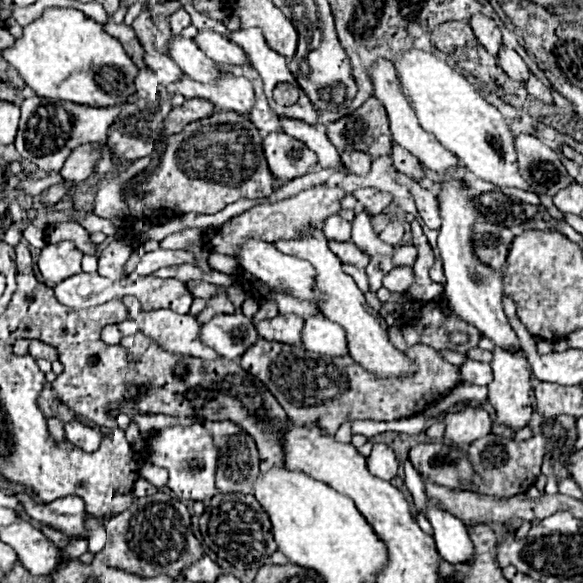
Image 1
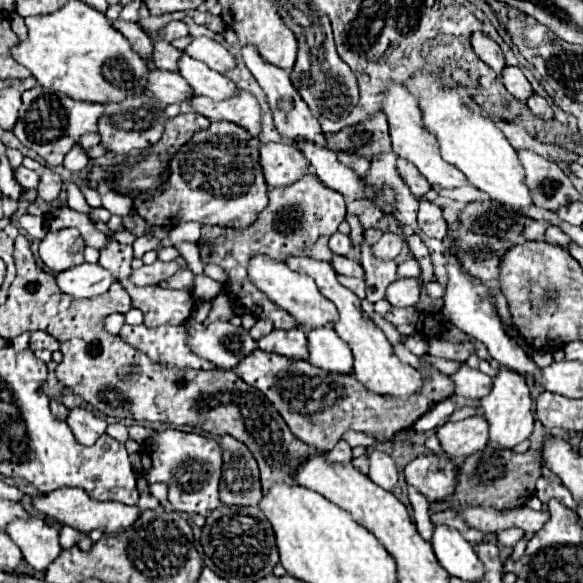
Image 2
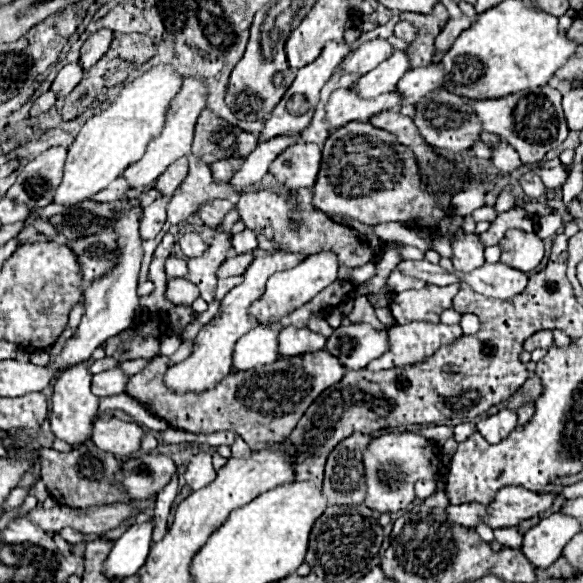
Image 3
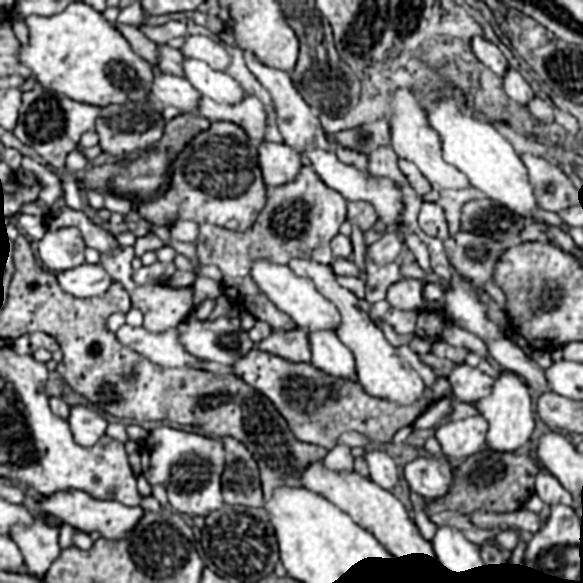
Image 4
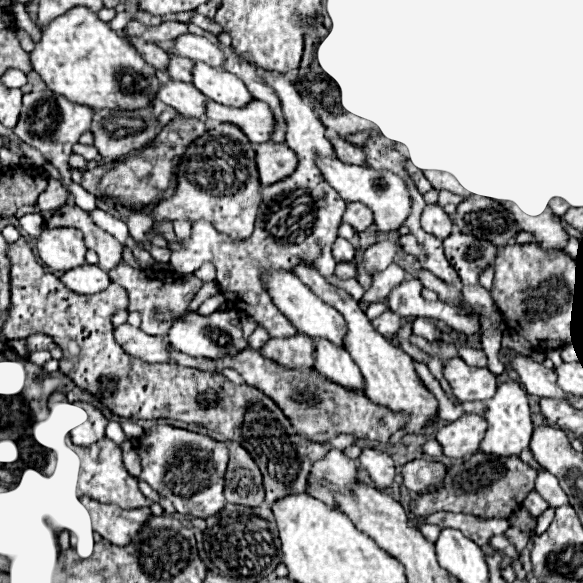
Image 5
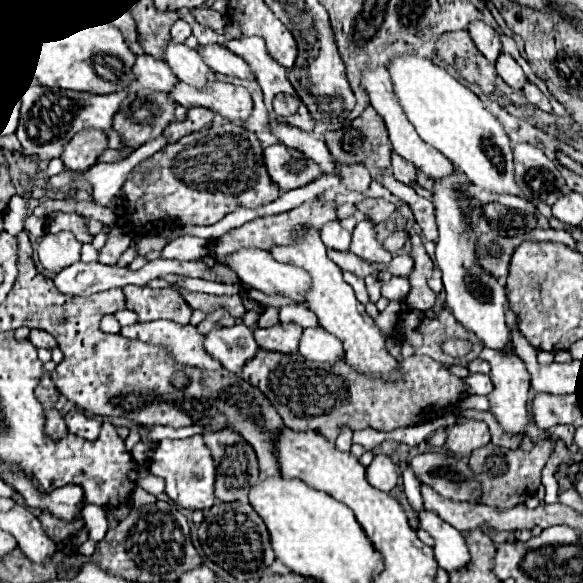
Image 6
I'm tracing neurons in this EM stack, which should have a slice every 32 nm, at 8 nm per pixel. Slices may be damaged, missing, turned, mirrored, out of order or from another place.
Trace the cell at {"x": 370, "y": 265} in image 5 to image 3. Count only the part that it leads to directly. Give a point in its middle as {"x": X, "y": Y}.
{"x": 192, "y": 246}

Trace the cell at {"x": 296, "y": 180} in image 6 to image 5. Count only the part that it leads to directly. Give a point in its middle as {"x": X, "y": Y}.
{"x": 275, "y": 163}

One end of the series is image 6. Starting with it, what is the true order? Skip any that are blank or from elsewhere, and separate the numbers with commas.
6, 1, 3, 2, 4, 5

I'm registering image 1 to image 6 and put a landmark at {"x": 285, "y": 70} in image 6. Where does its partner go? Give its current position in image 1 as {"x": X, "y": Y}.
{"x": 285, "y": 59}

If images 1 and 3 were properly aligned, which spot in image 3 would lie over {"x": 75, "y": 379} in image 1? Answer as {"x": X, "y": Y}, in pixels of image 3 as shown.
{"x": 507, "y": 368}

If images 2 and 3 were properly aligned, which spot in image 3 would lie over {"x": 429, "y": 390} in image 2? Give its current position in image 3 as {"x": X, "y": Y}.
{"x": 153, "y": 390}

